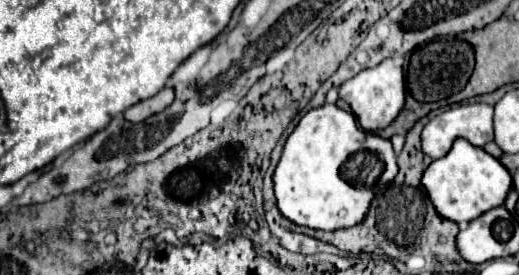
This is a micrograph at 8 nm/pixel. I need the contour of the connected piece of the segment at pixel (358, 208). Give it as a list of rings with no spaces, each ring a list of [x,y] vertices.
[[[323,104],[321,108],[309,110],[285,142],[281,160],[273,174],[277,206],[287,220],[299,226],[327,232],[351,228],[367,218],[375,192],[385,188],[397,176],[397,172],[397,154],[391,140],[385,140],[375,132],[361,130],[355,122],[355,116],[337,108],[335,104]]]

